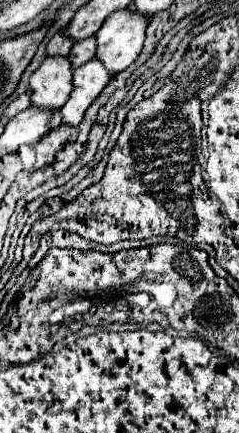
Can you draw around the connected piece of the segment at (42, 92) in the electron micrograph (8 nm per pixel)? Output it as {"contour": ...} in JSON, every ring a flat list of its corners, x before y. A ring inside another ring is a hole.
{"contour":[[49,56,31,76,33,106,59,110,73,90,73,68,67,56]]}

